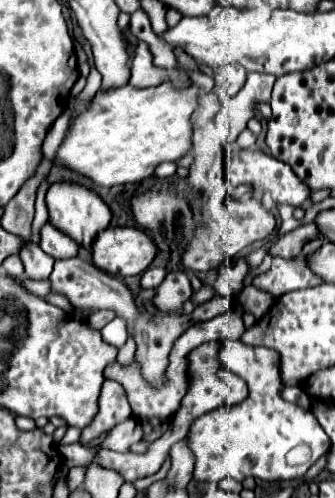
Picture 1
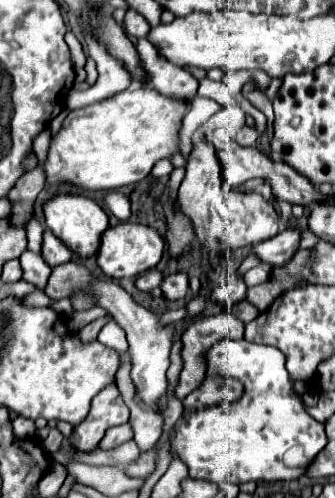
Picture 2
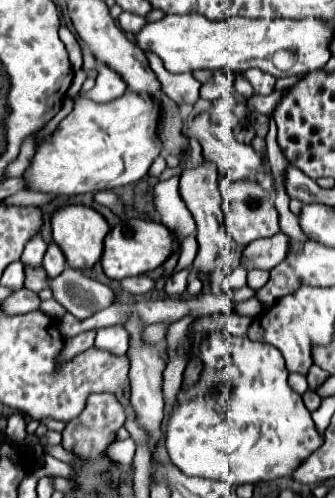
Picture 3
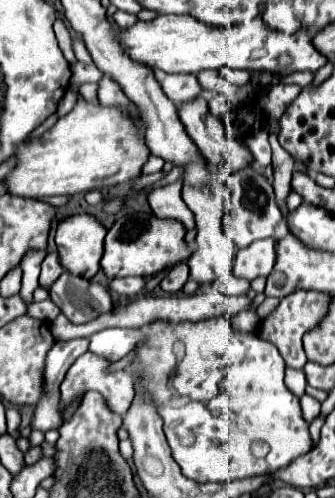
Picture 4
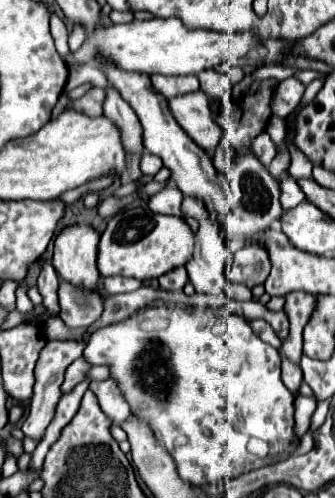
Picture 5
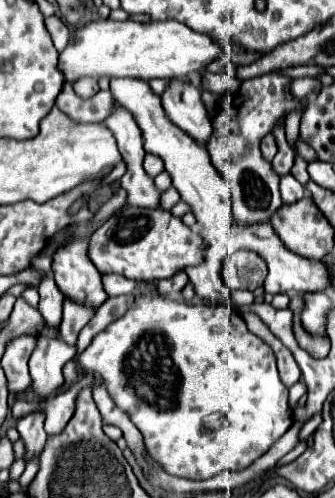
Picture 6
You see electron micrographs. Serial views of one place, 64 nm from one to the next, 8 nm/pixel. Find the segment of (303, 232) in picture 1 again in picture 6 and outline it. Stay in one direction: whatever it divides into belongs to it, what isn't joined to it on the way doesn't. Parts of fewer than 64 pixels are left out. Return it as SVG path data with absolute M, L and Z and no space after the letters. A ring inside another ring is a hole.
M240 250L232 254L222 264L222 280L230 290L250 290L254 292L258 286L264 284L266 278L266 264L264 260L248 250Z

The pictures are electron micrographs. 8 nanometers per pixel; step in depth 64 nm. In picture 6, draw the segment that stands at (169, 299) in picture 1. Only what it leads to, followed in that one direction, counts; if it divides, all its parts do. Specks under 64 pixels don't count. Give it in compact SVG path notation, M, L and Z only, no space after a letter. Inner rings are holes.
M178 272L176 276L172 278L166 278L166 280L160 280L158 282L158 292L164 294L164 296L176 296L182 292L182 288L188 284L188 276L186 272Z

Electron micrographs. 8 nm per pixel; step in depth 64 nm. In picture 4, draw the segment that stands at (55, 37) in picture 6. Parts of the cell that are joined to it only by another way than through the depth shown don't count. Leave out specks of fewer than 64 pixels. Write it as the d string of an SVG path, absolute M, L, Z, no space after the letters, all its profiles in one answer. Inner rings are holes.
M60 18L54 22L54 34L56 34L58 46L60 46L62 54L64 54L64 58L66 58L70 64L74 64L74 62L76 62L76 56L74 56L74 50L72 50L72 38L70 38L68 28L64 26L64 22L62 22Z

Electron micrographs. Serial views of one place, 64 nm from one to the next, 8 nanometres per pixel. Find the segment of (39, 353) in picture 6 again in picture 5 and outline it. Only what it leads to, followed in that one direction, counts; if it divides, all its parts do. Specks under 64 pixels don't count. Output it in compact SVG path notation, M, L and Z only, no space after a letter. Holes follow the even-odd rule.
M48 340L44 350L40 350L40 360L36 362L36 384L34 384L34 396L30 402L30 414L24 420L24 424L20 426L20 430L24 432L24 436L32 438L32 440L42 440L46 426L50 424L52 416L54 416L54 408L62 396L60 386L64 382L64 370L68 368L68 364L72 364L76 358L82 356L84 344L80 340Z

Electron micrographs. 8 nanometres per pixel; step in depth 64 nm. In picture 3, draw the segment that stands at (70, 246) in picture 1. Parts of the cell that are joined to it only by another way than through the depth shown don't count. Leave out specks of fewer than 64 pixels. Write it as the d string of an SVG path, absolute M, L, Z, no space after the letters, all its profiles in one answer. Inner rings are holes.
M52 242L52 244L48 246L48 250L46 250L42 268L46 270L48 278L56 278L56 276L64 270L64 266L66 266L66 258L64 258L64 254L60 252L60 248Z

